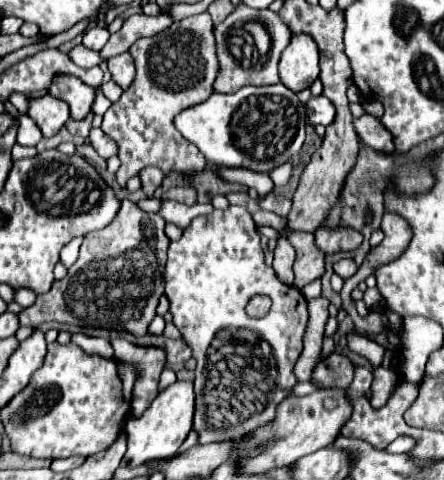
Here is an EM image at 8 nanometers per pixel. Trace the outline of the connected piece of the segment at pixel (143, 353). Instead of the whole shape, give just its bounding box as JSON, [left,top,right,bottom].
[111,339,165,417]

